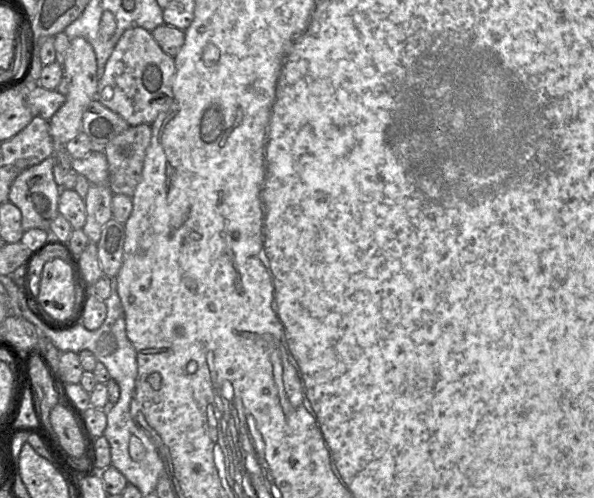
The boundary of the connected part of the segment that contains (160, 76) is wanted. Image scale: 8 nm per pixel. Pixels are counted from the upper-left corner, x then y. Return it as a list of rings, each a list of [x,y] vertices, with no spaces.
[[[141,27],[129,28],[119,38],[106,62],[94,100],[117,113],[129,126],[151,125],[158,114],[172,104],[174,74],[174,59],[161,49],[151,32]]]

